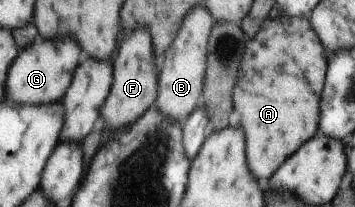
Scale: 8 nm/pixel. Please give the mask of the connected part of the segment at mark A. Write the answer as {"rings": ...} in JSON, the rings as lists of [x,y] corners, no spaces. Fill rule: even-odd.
{"rings":[[[277,16],[276,18],[265,18],[260,24],[258,31],[248,38],[247,45],[244,48],[244,57],[240,61],[242,67],[239,75],[239,80],[236,81],[234,97],[236,111],[238,111],[238,119],[240,125],[244,125],[244,129],[248,129],[248,165],[252,165],[252,174],[255,175],[256,180],[267,181],[288,156],[294,155],[296,149],[302,147],[304,141],[308,141],[310,137],[314,137],[316,133],[316,121],[318,121],[318,97],[320,97],[320,89],[322,89],[322,81],[324,81],[324,71],[326,71],[326,59],[324,59],[324,45],[320,41],[318,35],[312,29],[310,23],[307,21],[307,16]]]}

